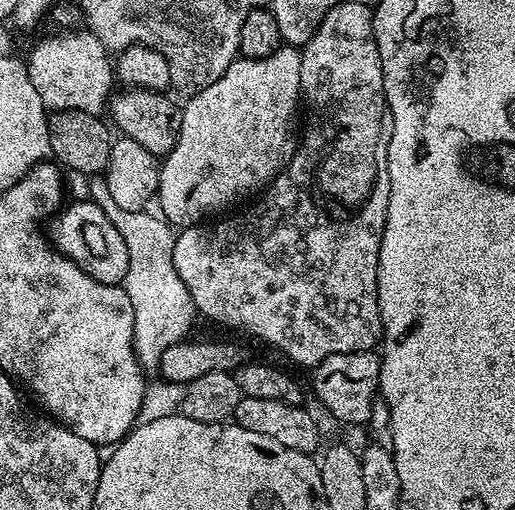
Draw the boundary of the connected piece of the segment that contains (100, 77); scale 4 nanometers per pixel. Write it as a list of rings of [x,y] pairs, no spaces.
[[[86,29],[74,30],[62,31],[36,44],[24,61],[27,74],[47,110],[86,111],[99,116],[112,95],[114,67],[108,50],[97,36]]]

